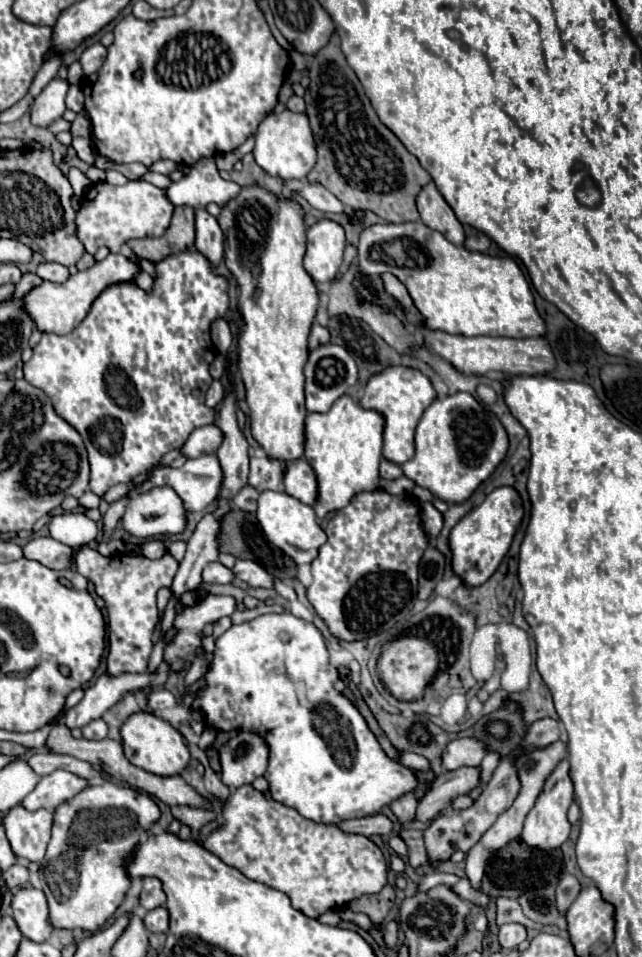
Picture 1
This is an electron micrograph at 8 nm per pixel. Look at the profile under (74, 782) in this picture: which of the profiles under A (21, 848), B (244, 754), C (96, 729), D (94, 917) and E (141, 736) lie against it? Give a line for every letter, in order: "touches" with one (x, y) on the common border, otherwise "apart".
A: touches (36, 810)
B: apart
C: apart
D: touches (71, 796)
E: apart

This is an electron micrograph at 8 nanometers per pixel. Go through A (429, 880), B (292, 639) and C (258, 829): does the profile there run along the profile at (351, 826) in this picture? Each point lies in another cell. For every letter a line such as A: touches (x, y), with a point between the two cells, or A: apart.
A: apart
B: touches (360, 817)
C: touches (352, 833)

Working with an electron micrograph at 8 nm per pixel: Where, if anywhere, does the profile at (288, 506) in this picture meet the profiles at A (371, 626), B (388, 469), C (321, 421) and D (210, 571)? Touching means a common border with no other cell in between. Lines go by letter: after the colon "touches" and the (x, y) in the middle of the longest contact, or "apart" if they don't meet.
A: touches (321, 544)
B: apart
C: touches (314, 513)
D: apart

